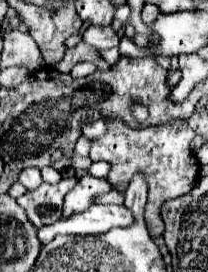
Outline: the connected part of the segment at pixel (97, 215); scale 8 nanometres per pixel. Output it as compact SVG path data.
M92 205L88 211L58 219L50 225L38 229L38 239L42 245L50 243L56 235L100 235L114 227L130 227L134 215L126 205Z

